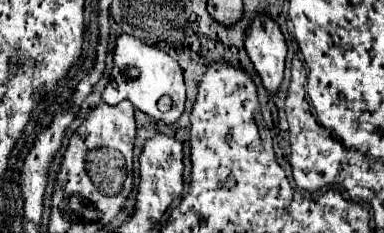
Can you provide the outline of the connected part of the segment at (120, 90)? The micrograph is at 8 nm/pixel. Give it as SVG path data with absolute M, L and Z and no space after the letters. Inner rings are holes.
M121 35L117 39L117 47L115 47L115 57L113 57L113 71L111 71L111 81L105 87L103 99L109 105L117 105L123 99L129 99L139 111L147 113L149 117L163 121L163 123L175 123L185 109L185 83L183 83L183 71L177 65L177 61L173 61L165 51L155 49L145 45L143 41L135 39L133 35ZM169 95L173 105L169 111L161 113L157 109L157 101Z

